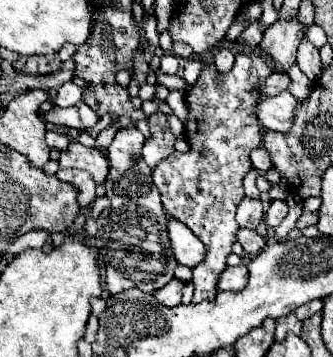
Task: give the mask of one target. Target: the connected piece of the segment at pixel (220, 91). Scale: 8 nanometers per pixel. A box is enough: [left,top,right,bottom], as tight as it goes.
[153,48,273,304]

